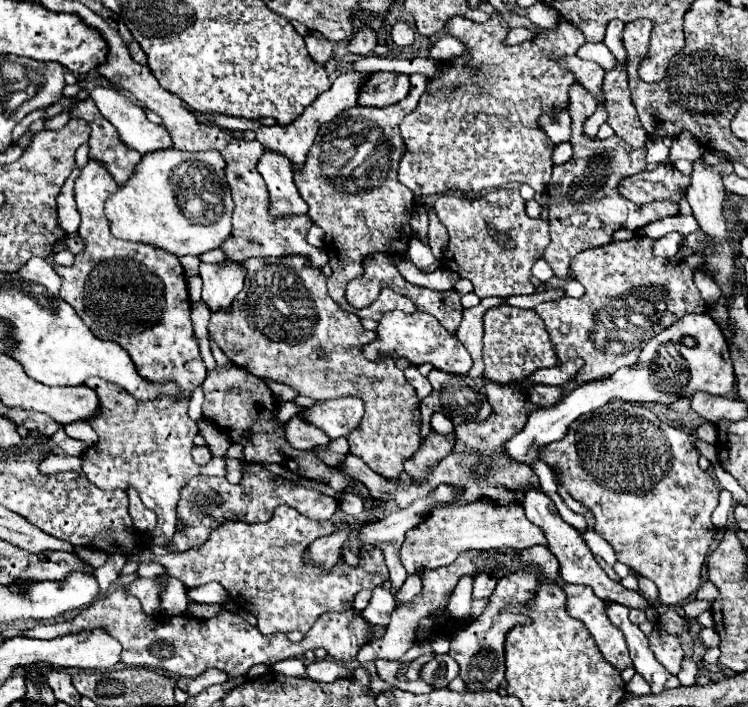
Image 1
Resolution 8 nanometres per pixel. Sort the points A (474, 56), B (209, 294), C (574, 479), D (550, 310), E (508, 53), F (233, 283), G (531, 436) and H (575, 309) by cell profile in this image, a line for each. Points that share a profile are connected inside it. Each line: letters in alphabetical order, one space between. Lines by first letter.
A E
B F
C
D H
G

